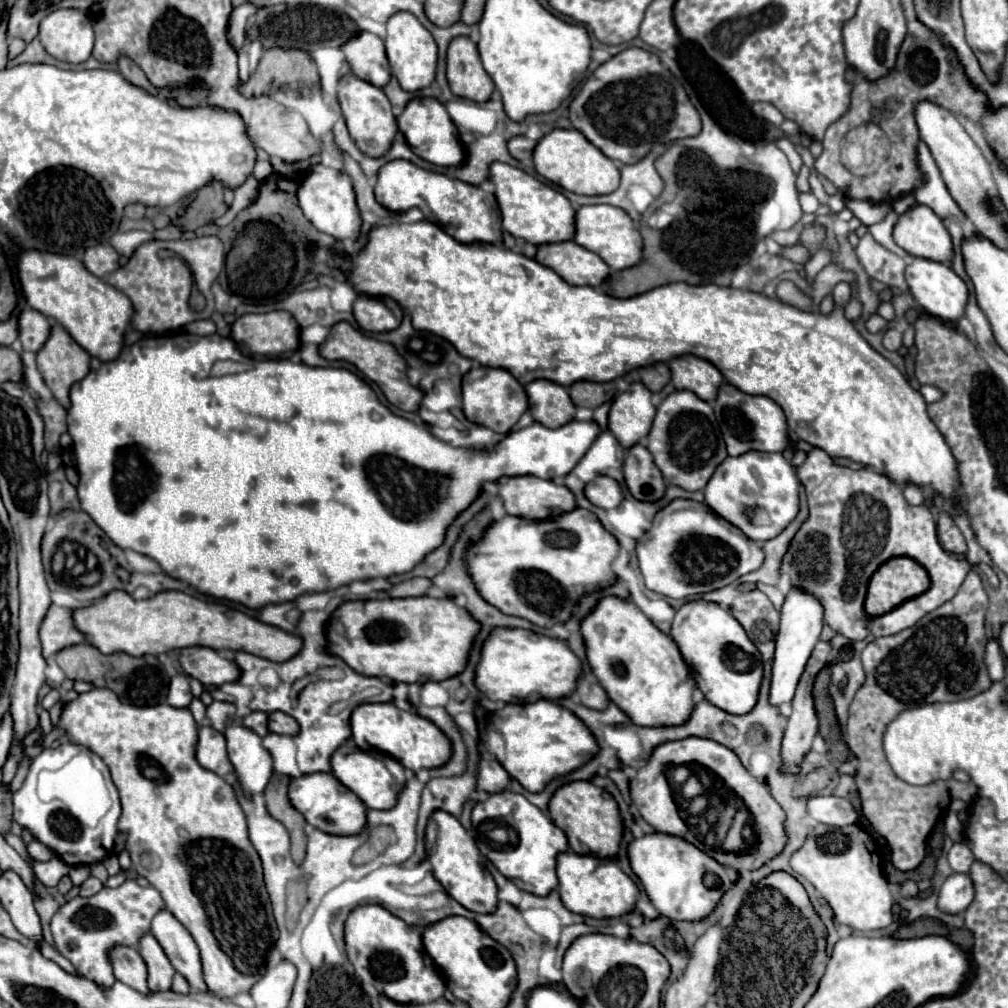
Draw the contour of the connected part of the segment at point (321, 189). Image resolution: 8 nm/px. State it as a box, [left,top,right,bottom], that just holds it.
[297,164,361,240]

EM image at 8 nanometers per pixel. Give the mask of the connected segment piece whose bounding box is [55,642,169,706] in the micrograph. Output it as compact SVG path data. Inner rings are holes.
M83 642L83 644L63 648L61 652L57 652L55 660L63 668L67 678L85 680L85 682L91 682L101 688L107 686L109 690L113 690L119 696L121 702L135 704L135 706L153 706L153 704L161 704L167 700L169 674L165 672L165 668L157 660L157 656L147 654L147 656L135 658L125 652L115 652L115 654L105 656L95 646ZM107 676L109 676L109 684L107 684Z

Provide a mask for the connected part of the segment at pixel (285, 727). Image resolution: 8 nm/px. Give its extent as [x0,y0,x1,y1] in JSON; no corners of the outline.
[269,712,299,736]

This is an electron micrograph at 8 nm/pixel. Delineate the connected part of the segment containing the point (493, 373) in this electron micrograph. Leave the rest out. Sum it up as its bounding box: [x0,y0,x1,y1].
[463,368,529,434]

